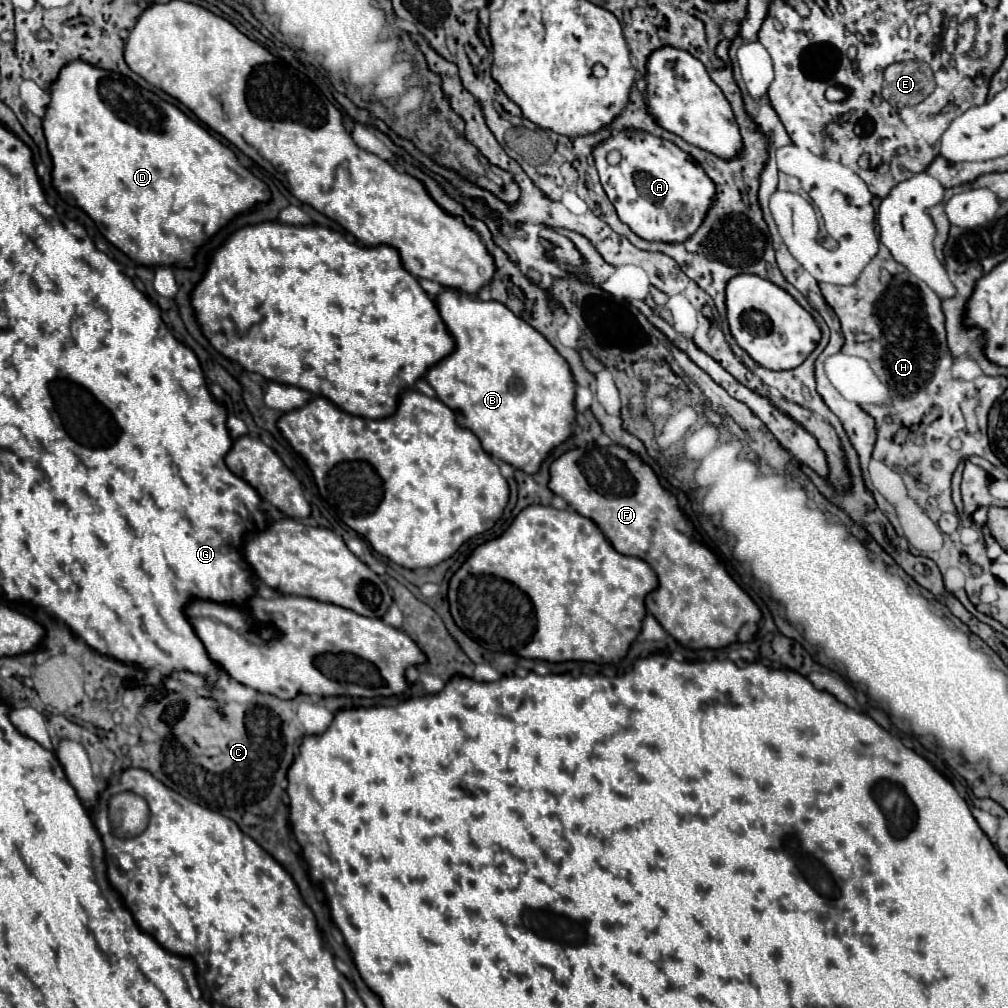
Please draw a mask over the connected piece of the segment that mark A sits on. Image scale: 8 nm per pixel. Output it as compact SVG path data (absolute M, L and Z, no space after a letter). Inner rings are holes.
M619 131L615 137L605 139L605 143L599 143L593 151L595 165L601 177L601 185L609 197L609 201L615 205L619 219L631 227L633 233L647 241L657 243L683 243L687 241L703 223L707 211L713 205L715 199L715 183L707 177L703 167L685 151L681 151L675 143L665 141L661 137L655 137L651 133L637 135L637 131ZM617 149L621 153L621 163L617 167L611 167L607 163L607 153Z

